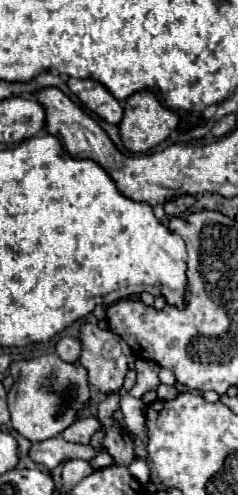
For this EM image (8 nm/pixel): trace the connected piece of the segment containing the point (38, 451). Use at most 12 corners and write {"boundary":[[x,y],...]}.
{"boundary":[[61,435],[33,443],[29,459],[53,471],[67,459],[89,461],[91,445],[71,445]]}

